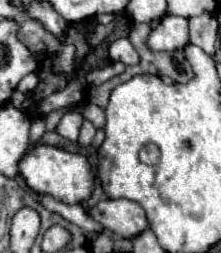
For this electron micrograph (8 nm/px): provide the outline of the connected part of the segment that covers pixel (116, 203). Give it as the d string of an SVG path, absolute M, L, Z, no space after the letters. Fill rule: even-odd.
M104 199L88 209L88 215L122 237L136 237L148 227L144 209L130 199Z

